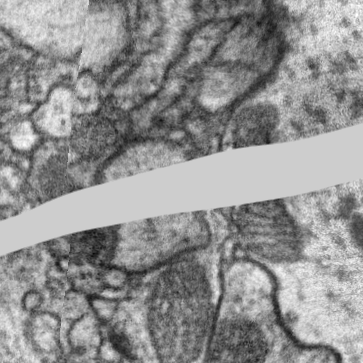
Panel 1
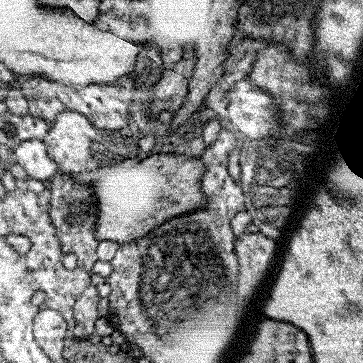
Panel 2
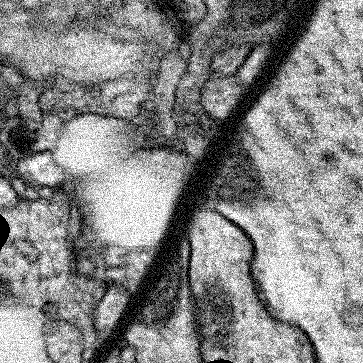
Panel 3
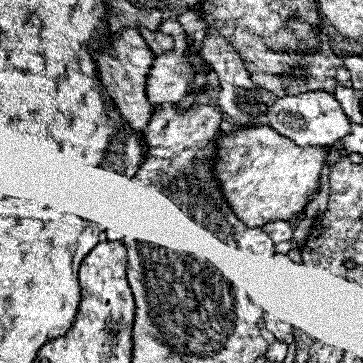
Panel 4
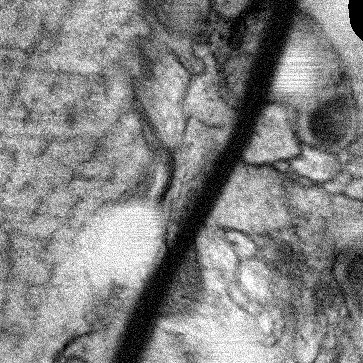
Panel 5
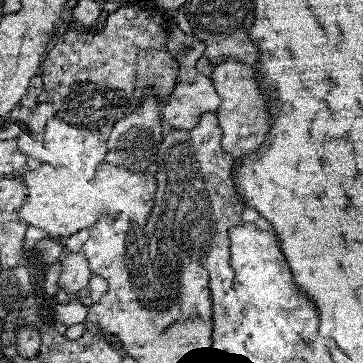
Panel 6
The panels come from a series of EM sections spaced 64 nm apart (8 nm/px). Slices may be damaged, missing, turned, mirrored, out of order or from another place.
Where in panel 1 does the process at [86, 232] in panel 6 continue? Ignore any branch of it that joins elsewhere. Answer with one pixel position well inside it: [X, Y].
[116, 278]

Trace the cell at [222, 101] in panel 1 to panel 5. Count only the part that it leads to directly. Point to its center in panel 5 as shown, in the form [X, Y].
[204, 99]

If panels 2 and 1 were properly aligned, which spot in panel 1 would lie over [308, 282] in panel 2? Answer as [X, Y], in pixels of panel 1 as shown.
[342, 309]

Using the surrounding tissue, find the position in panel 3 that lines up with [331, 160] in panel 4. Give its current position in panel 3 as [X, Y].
[70, 191]

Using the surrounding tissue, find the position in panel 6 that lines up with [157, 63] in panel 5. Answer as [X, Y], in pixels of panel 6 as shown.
[249, 65]

